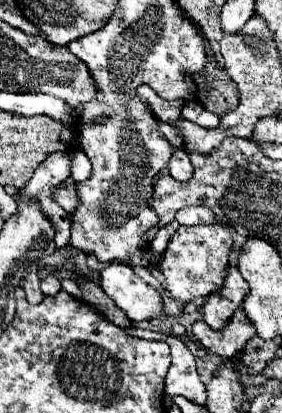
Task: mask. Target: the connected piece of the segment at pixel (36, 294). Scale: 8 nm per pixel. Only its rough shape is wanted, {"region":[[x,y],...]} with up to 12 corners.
{"region":[[36,274],[26,276],[24,288],[30,304],[40,304],[44,294]]}

